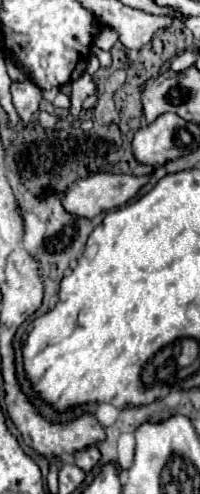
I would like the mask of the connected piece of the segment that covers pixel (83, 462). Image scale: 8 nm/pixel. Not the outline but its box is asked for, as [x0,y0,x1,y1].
[74,446,100,472]

